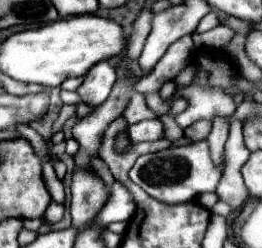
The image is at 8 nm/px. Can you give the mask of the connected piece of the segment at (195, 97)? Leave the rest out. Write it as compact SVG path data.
M190 86L182 90L182 94L188 98L188 108L180 116L176 116L176 122L180 128L188 128L198 120L214 120L216 116L230 116L236 106L230 96L224 96L222 92L210 90L210 88L196 88Z

